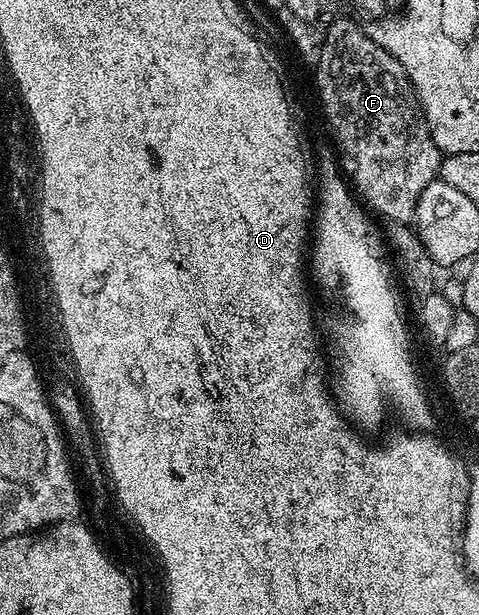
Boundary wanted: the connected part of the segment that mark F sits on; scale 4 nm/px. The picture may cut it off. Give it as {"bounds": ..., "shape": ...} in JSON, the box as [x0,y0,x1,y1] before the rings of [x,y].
{"bounds":[320,18,442,222],"shape":[[[350,18],[332,19],[332,30],[327,35],[320,85],[351,170],[351,184],[369,210],[383,209],[390,222],[411,222],[422,191],[437,180],[442,160],[416,100],[416,91],[402,63],[374,43],[371,32],[363,33]]]}

